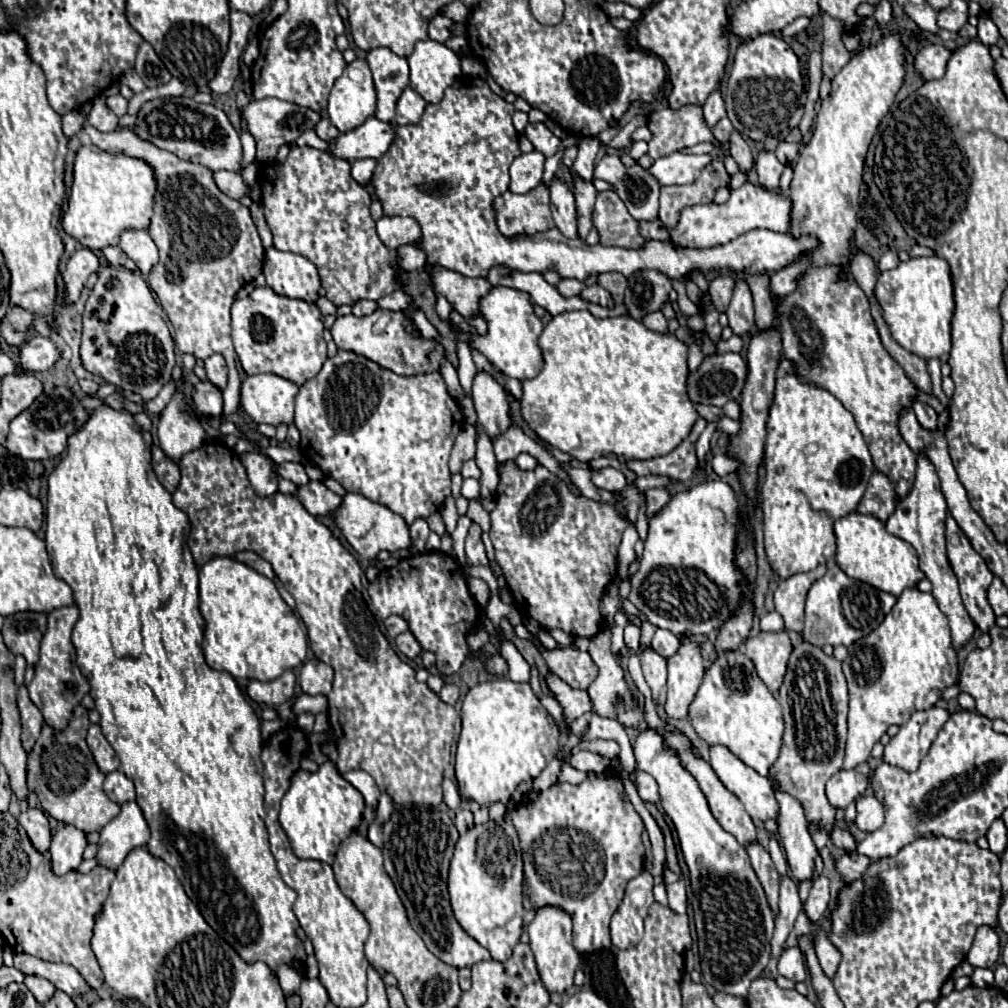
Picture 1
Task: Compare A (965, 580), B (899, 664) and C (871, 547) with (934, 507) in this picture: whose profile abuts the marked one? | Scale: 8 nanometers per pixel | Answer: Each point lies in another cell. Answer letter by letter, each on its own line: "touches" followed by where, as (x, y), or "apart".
A: touches (956, 576)
B: touches (947, 620)
C: touches (908, 543)

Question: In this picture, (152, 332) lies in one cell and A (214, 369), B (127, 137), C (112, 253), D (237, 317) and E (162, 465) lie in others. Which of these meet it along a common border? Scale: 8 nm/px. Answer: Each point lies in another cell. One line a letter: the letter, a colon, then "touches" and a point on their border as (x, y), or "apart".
A: apart
B: touches (169, 324)
C: touches (116, 266)
D: apart
E: apart

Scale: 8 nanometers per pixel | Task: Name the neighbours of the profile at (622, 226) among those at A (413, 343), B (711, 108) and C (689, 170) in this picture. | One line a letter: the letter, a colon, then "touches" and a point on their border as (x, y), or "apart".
A: apart
B: apart
C: apart

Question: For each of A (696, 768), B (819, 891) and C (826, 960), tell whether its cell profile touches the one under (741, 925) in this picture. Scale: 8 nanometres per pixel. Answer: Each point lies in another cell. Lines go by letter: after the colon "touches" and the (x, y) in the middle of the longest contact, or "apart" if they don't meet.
A: touches (700, 789)
B: apart
C: apart

